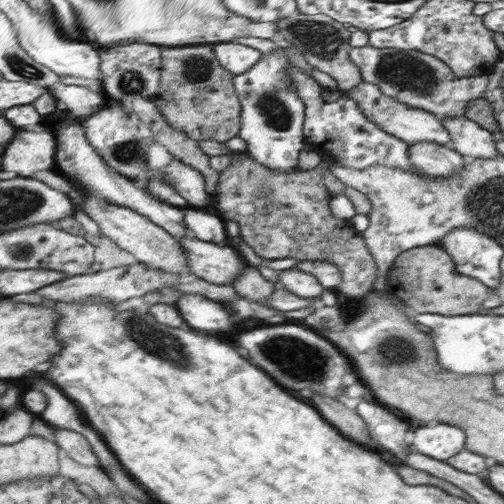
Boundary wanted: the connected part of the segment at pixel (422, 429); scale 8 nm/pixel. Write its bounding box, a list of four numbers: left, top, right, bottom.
[410,423,465,461]

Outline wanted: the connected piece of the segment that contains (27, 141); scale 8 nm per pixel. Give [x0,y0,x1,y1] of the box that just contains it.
[1,132,56,179]

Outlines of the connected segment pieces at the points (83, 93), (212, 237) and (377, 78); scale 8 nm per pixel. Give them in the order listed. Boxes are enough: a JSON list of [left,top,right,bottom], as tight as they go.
[[48,84,104,118],[183,208,227,245],[349,47,487,118]]

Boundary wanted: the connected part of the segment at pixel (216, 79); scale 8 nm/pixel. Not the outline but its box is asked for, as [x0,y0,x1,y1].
[149,44,239,143]

